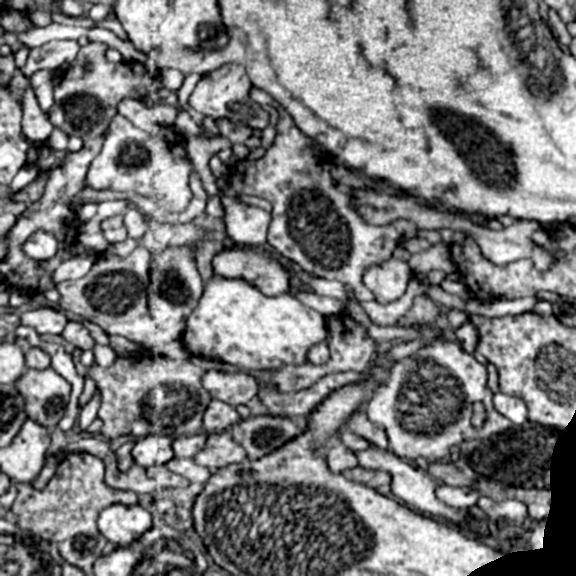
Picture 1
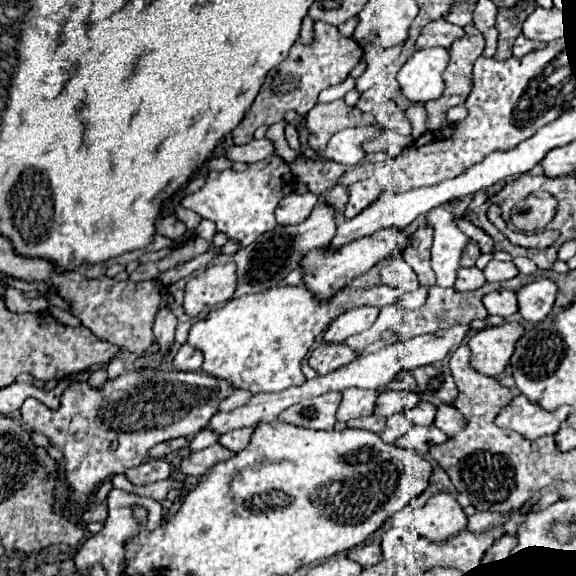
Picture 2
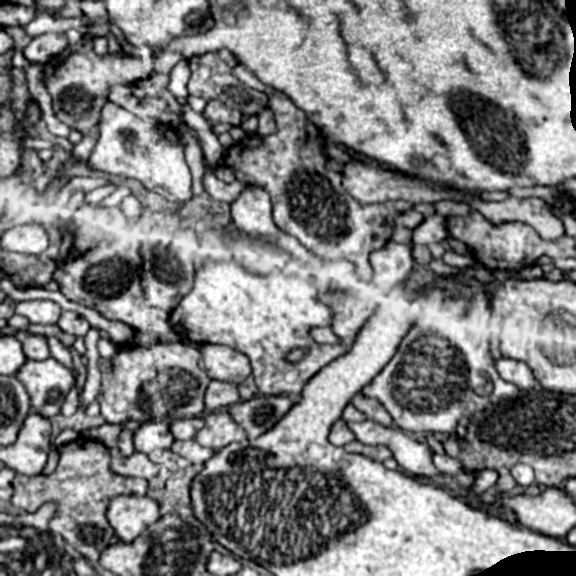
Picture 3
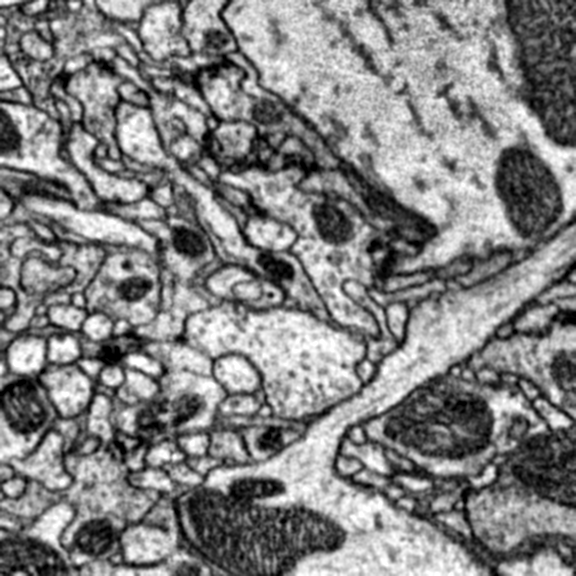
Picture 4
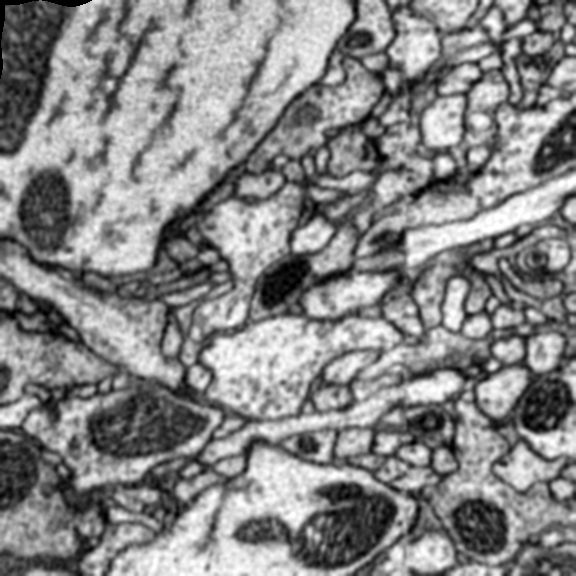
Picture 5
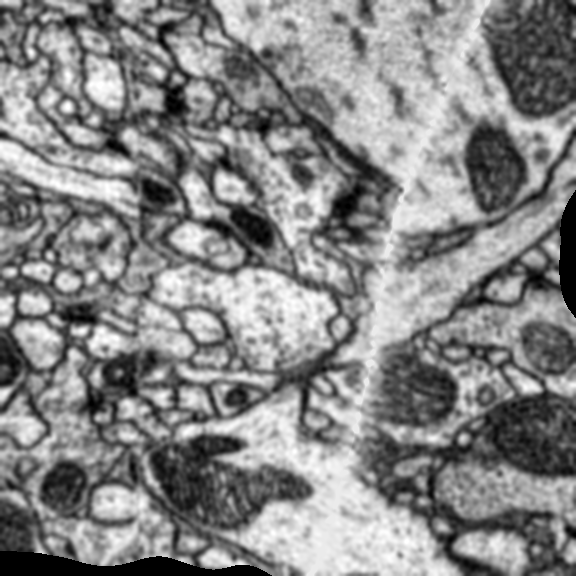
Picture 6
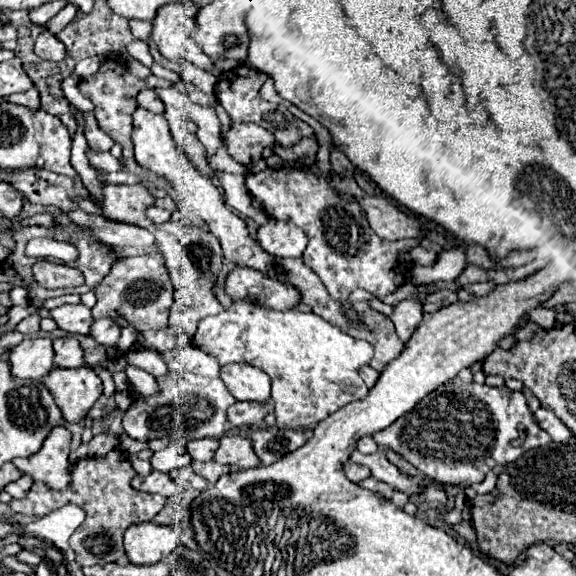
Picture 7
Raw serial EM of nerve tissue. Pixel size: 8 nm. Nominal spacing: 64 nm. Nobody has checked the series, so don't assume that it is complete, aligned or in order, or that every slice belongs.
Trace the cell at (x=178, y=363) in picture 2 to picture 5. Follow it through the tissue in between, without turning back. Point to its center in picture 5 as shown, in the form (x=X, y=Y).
(x=197, y=379)

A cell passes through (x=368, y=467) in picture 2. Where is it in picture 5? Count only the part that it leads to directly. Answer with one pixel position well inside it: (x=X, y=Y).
(x=286, y=527)

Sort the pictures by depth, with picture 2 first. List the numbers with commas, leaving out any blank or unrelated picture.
2, 5, 6, 4, 7, 3, 1

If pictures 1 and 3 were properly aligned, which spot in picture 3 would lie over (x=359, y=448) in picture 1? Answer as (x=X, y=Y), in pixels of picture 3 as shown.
(x=360, y=422)

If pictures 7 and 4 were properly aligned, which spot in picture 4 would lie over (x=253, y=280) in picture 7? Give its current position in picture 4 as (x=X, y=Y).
(x=243, y=275)

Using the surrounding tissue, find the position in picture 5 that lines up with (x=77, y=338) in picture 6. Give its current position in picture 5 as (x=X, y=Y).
(x=467, y=384)

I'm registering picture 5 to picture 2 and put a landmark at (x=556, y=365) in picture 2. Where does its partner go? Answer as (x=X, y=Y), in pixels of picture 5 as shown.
(x=557, y=415)

